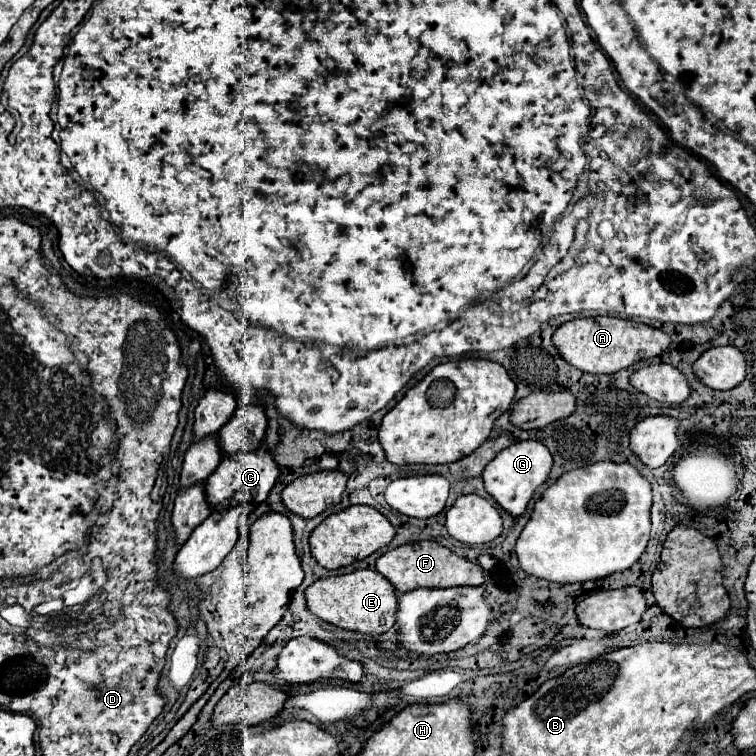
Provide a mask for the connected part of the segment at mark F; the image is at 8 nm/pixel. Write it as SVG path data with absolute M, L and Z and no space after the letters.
M409 542L385 552L377 560L377 572L381 572L397 592L409 592L415 588L451 588L451 586L479 586L483 584L483 568L467 558L457 556L449 548L433 542Z

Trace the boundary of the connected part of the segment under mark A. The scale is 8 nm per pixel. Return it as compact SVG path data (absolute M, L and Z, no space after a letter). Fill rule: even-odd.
M597 316L597 318L575 318L561 324L553 334L553 344L559 354L575 368L589 374L615 374L623 368L629 368L635 362L661 356L669 346L671 338L653 326L615 318L615 316Z

